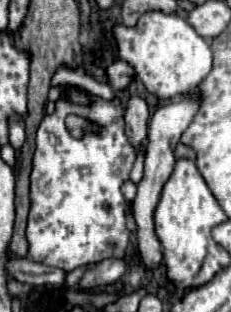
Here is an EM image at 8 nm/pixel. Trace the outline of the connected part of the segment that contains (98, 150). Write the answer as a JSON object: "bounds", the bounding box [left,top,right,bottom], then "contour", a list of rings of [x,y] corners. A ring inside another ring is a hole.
{"bounds":[27,96,135,270],"contour":[[[93,96],[89,106],[75,106],[67,100],[57,102],[57,110],[51,116],[45,116],[35,138],[35,154],[33,154],[33,172],[31,172],[31,210],[27,220],[27,242],[29,254],[33,262],[55,266],[61,270],[75,270],[87,262],[101,262],[105,258],[123,258],[129,242],[129,230],[125,226],[125,198],[121,194],[121,184],[129,180],[129,172],[135,162],[135,148],[131,146],[125,134],[123,122],[123,106],[119,100],[107,102]],[[69,114],[77,114],[87,118],[91,124],[99,126],[97,132],[87,132],[81,138],[71,138],[65,128],[65,118]]]}

